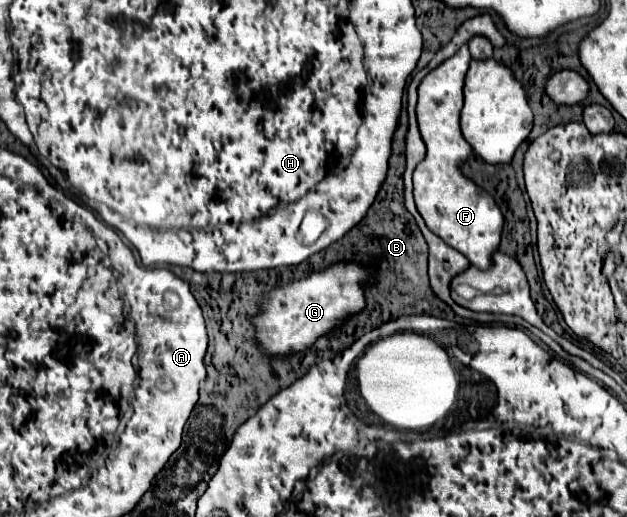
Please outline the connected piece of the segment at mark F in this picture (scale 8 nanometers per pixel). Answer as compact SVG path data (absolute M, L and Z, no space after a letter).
M463 45L451 59L427 73L419 85L417 121L421 137L427 145L427 157L413 171L413 195L425 225L447 245L463 253L471 265L487 269L491 267L491 255L501 243L503 213L471 179L463 177L459 171L459 163L471 155L471 145L463 139L459 129L459 115L463 109L463 79L469 63L471 55L467 45Z

